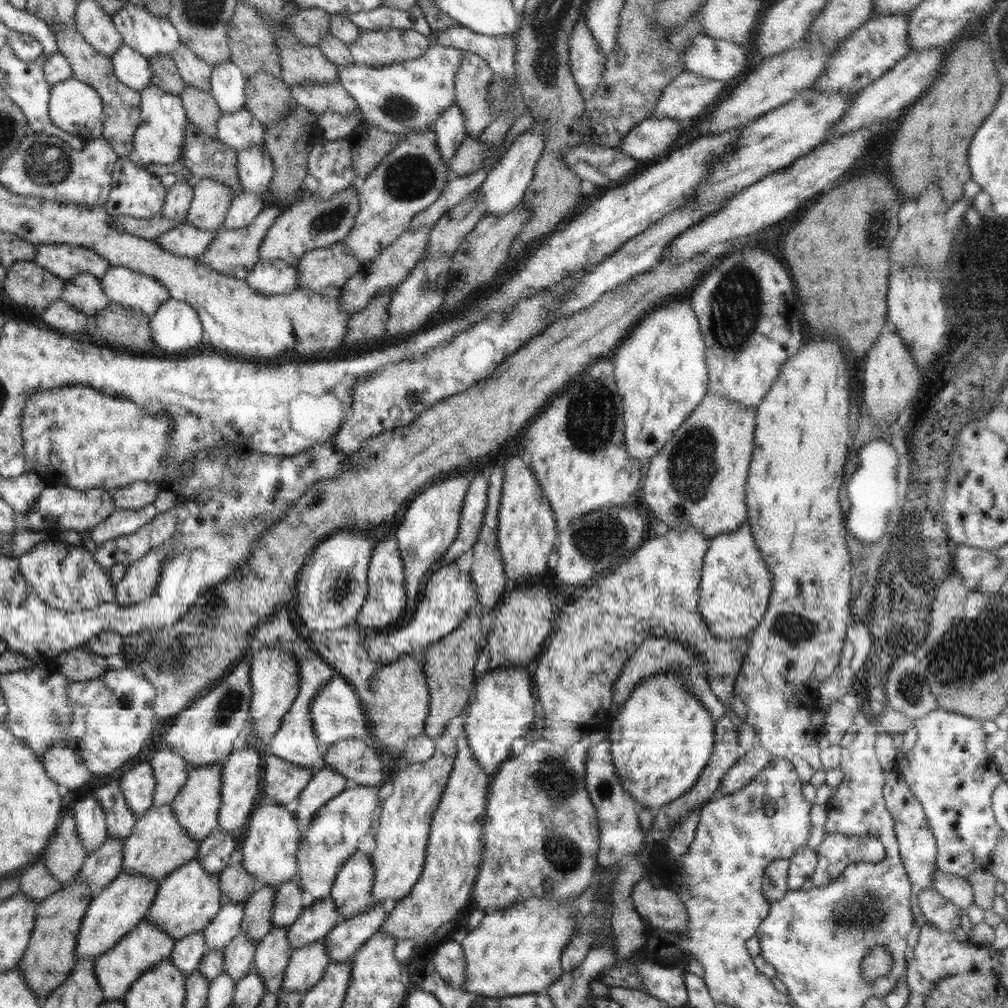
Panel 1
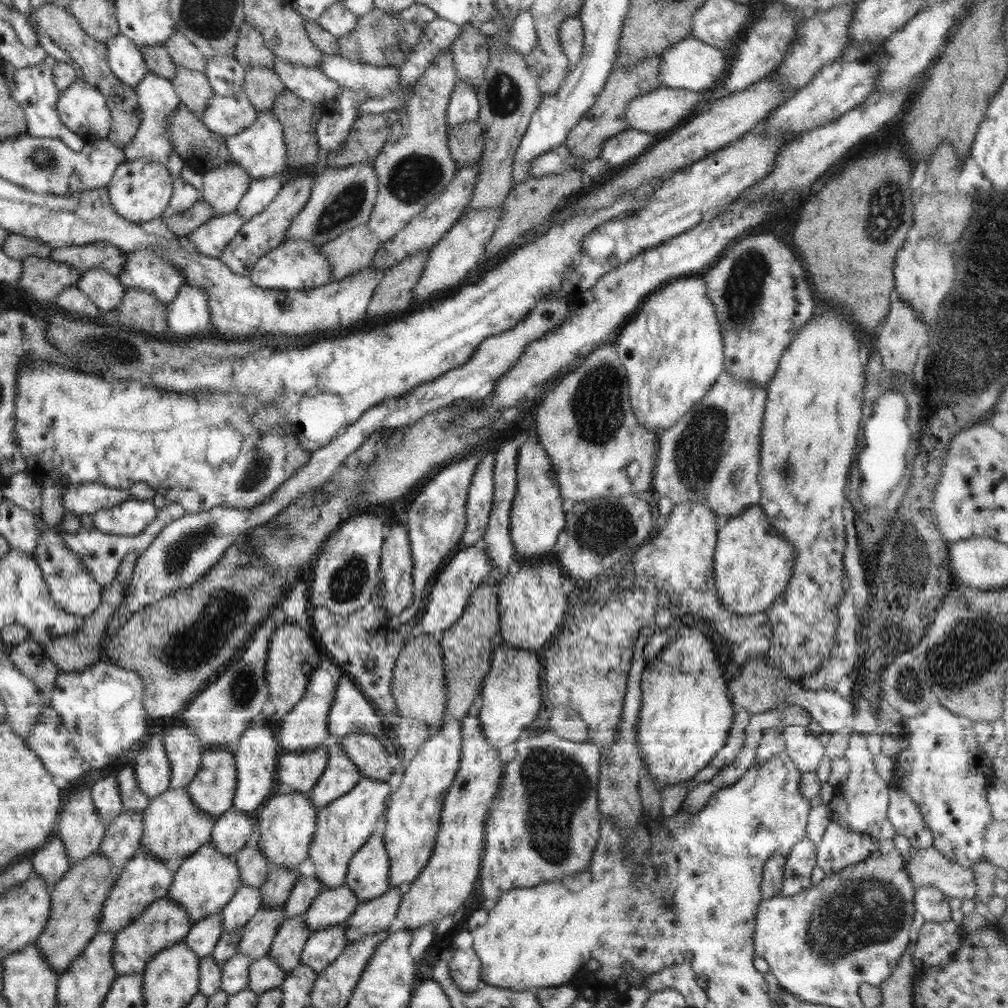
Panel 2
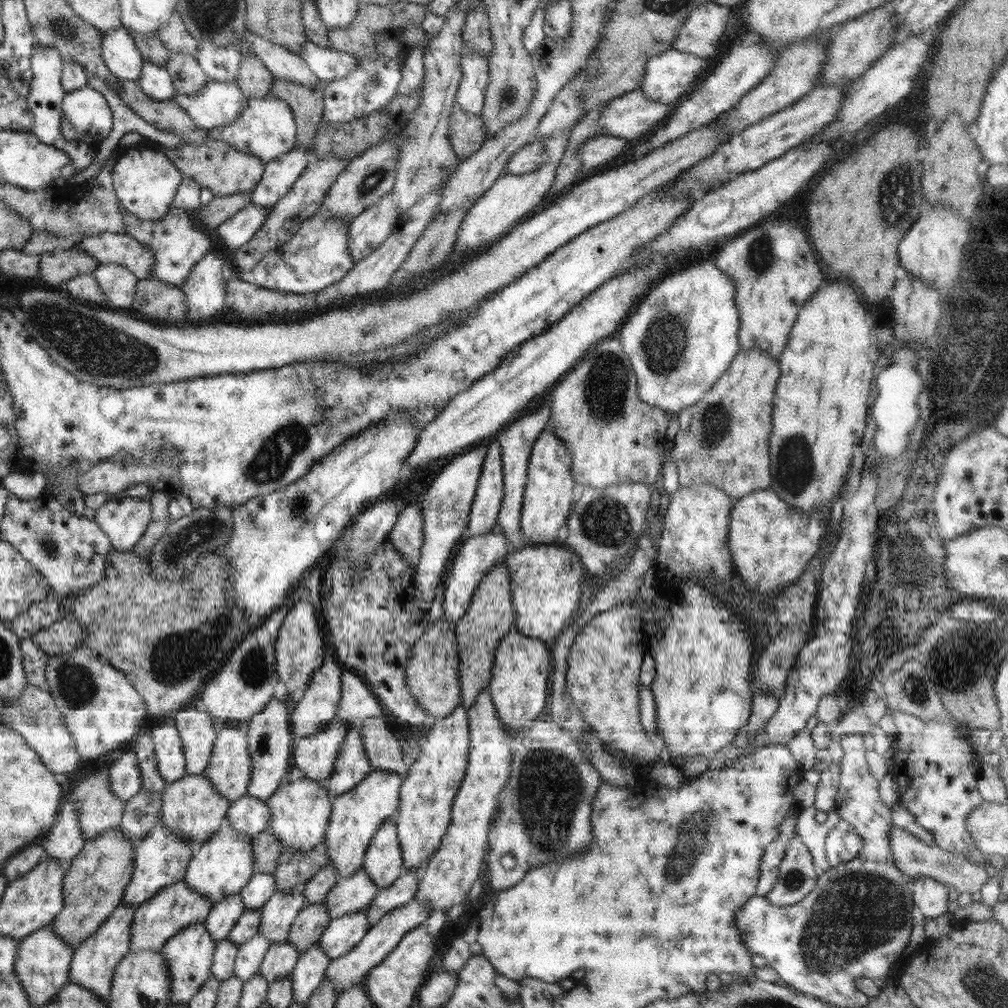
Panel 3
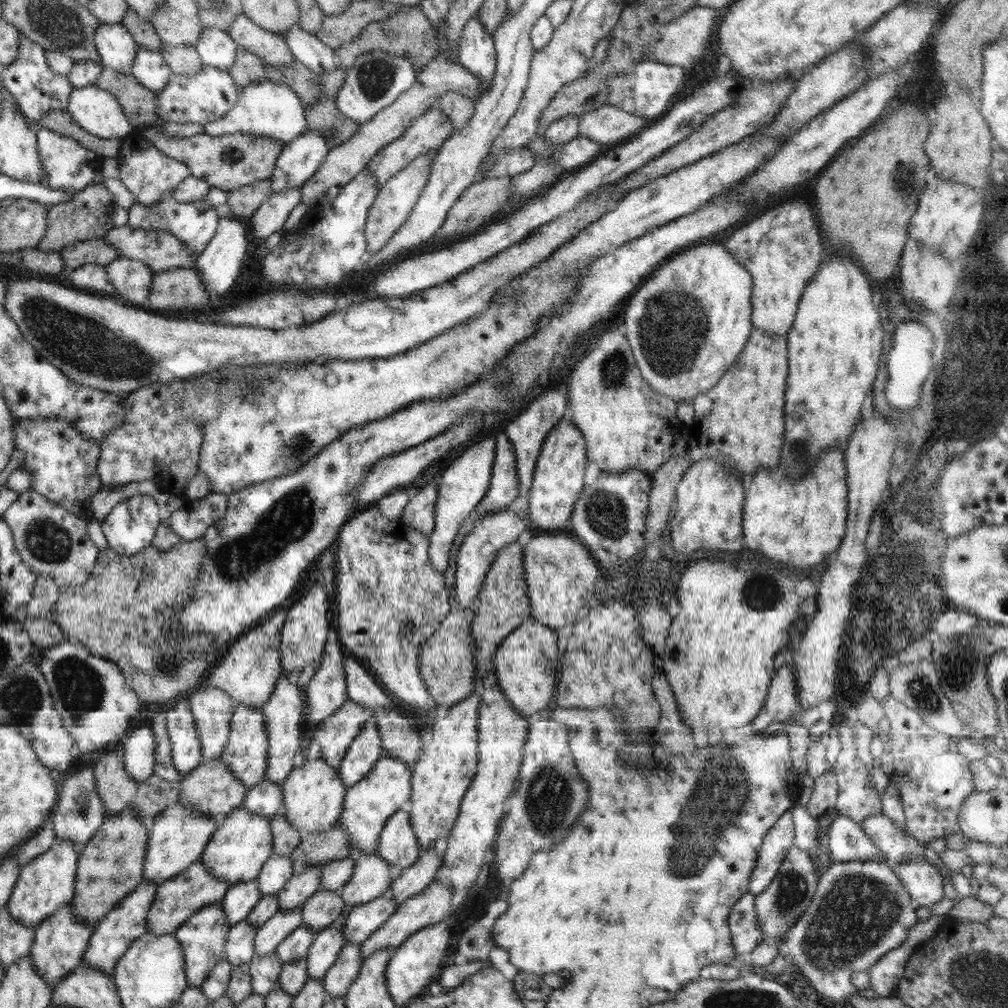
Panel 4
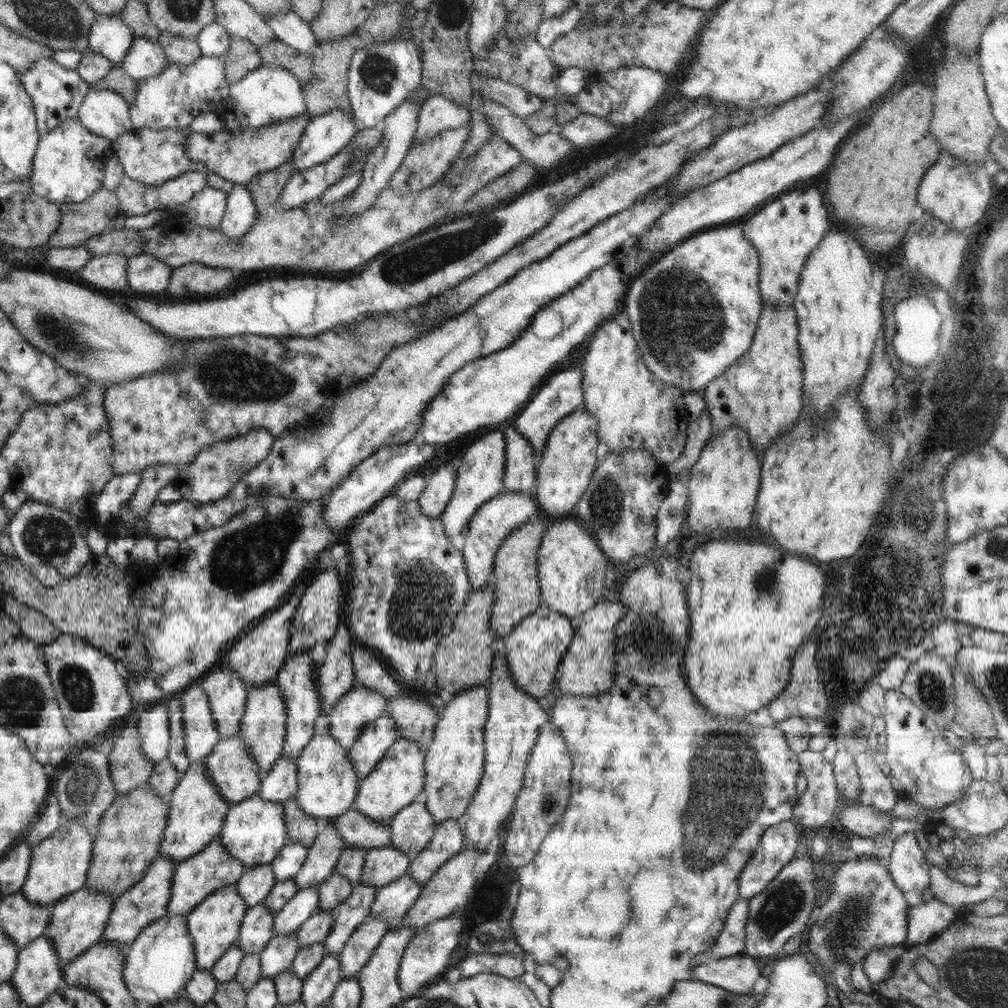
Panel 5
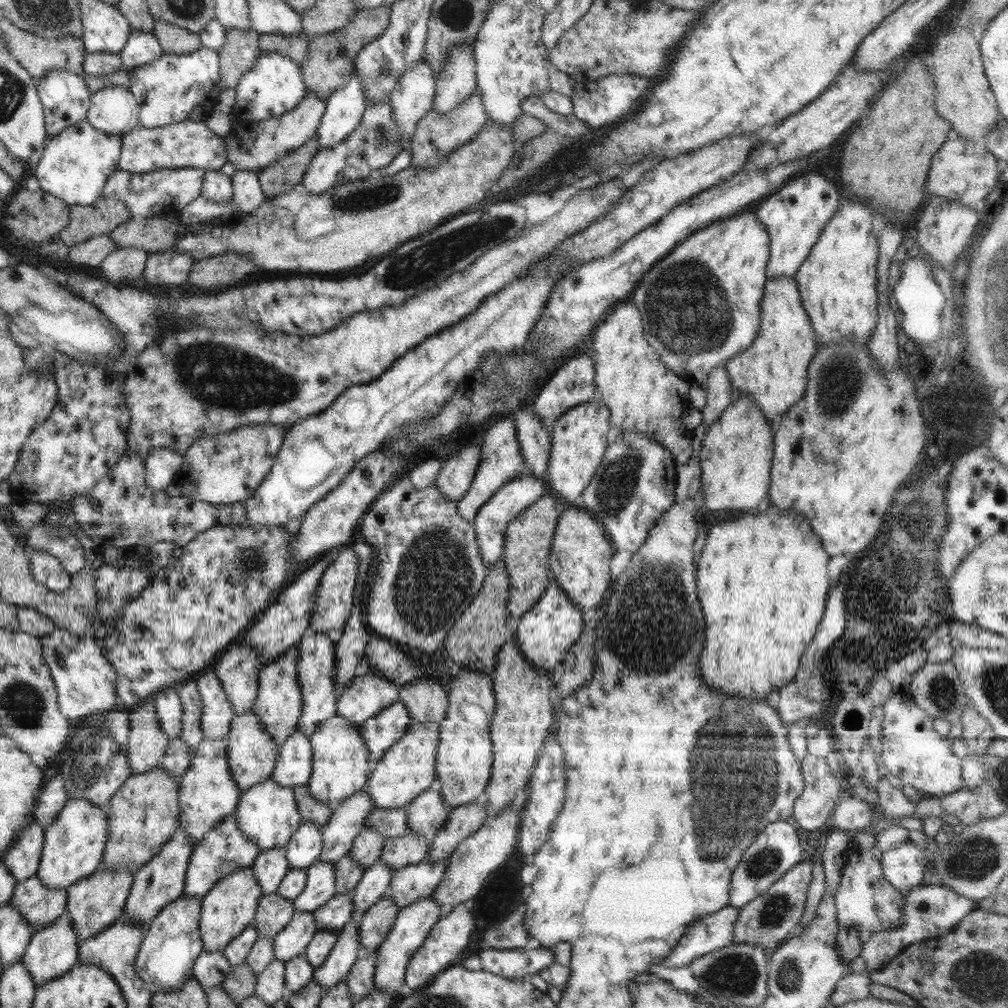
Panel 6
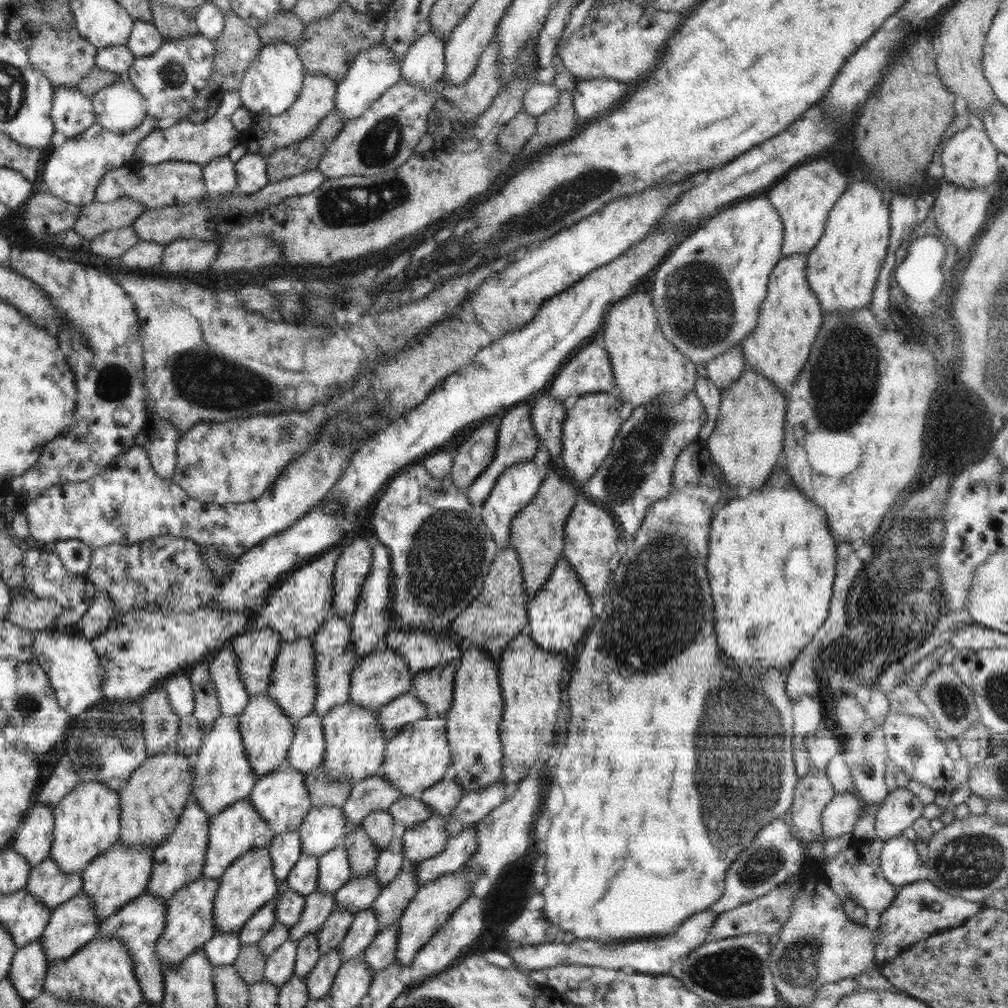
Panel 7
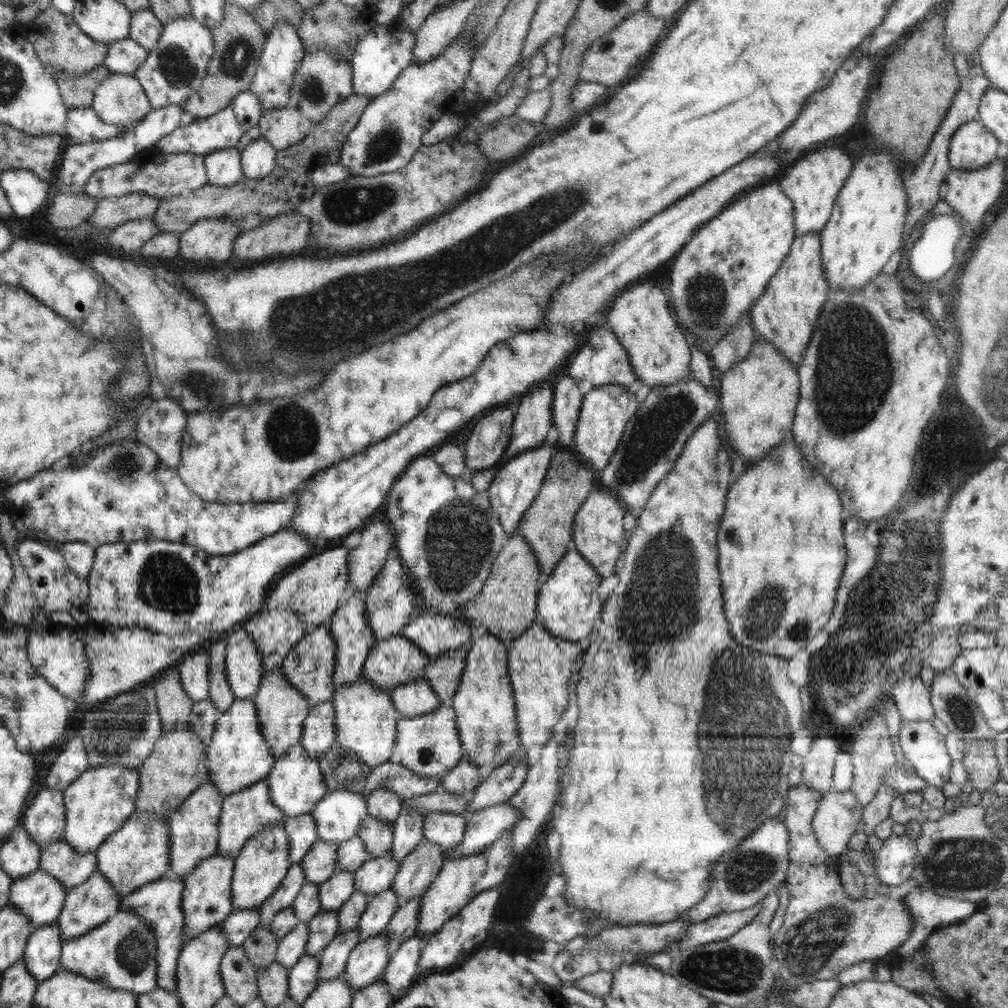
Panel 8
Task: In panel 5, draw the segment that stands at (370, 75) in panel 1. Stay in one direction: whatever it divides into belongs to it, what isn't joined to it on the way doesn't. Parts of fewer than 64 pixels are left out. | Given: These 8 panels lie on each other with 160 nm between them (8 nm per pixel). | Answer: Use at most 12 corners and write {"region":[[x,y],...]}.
{"region":[[294,11],[266,18],[275,38],[311,55],[317,45],[310,25]]}

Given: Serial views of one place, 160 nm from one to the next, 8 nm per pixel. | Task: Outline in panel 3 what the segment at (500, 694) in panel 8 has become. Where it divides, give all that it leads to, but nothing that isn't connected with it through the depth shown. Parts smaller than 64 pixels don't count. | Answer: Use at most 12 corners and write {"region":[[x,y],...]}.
{"region":[[468,709],[435,718],[402,781],[405,870],[446,834],[468,766]]}

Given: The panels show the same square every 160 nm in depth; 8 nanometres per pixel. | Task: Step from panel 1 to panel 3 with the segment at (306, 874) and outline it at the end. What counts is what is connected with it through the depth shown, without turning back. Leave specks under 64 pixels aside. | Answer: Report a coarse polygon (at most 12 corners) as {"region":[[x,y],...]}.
{"region":[[374,768],[332,799],[322,845],[340,878],[397,810],[399,774]]}

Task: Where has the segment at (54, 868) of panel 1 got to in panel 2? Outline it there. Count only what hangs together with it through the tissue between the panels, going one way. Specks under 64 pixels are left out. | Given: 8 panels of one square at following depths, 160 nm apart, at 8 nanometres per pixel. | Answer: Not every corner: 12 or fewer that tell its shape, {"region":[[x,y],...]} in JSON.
{"region":[[84,788],[62,807],[54,835],[69,863],[98,851],[107,826]]}

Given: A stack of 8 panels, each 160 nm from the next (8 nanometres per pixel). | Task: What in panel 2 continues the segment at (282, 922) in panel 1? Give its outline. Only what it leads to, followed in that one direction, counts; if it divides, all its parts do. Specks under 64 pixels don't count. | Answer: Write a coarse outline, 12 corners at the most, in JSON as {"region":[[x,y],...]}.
{"region":[[298,877],[284,904],[285,918],[302,916],[324,888]]}

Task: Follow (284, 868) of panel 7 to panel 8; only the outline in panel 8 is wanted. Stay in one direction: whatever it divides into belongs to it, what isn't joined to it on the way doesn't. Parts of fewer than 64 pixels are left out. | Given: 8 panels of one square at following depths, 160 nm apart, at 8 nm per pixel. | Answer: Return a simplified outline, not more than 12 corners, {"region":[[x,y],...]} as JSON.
{"region":[[311,813],[285,816],[291,864],[318,839]]}

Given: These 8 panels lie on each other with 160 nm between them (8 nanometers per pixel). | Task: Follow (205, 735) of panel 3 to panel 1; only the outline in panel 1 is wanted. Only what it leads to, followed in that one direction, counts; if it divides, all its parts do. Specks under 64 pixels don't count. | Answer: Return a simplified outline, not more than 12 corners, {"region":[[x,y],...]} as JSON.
{"region":[[167,748],[149,763],[153,806],[170,804],[186,784],[189,764]]}

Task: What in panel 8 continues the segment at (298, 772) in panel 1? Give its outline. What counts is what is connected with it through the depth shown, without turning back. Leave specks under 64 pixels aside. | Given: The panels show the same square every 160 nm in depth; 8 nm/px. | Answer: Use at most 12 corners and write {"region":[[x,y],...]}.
{"region":[[397,633],[376,641],[361,676],[390,692],[432,661]]}

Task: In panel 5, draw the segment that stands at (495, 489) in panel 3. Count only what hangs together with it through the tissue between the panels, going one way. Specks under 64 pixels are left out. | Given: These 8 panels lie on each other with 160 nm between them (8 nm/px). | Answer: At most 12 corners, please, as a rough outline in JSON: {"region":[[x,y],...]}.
{"region":[[504,428],[504,492],[534,492],[534,449]]}

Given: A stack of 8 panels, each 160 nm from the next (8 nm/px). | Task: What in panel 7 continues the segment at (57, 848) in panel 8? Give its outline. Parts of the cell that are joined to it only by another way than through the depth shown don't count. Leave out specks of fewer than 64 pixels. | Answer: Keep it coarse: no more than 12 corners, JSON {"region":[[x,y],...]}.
{"region":[[51,856],[30,869],[25,890],[53,911],[82,890]]}

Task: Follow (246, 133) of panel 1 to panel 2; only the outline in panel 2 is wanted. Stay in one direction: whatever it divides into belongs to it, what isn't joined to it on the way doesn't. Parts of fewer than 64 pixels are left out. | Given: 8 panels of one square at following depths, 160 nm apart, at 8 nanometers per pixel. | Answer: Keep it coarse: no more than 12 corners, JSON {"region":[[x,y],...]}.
{"region":[[239,90],[215,94],[200,120],[226,137],[250,128],[256,109]]}

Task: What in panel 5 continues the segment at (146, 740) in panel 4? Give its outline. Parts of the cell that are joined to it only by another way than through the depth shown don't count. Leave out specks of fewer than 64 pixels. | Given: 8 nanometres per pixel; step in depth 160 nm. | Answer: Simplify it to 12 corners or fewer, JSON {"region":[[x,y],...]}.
{"region":[[167,704],[138,715],[143,755],[158,763],[170,748]]}

